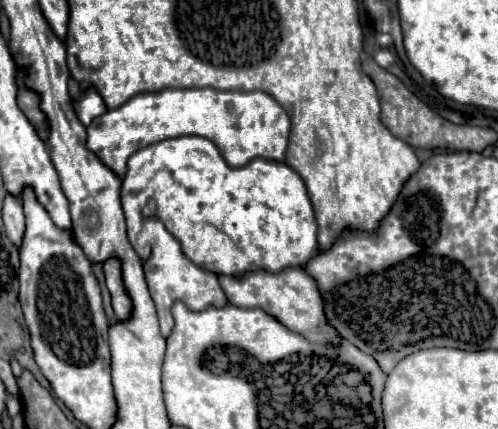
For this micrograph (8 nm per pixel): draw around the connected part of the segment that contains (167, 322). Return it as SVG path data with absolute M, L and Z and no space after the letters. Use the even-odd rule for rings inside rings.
M144 210L146 214L146 224L144 230L148 234L154 234L154 242L152 246L152 254L150 258L144 262L144 274L146 274L146 282L148 282L148 290L150 296L156 304L158 310L158 320L160 320L160 332L164 338L168 338L172 334L174 328L174 320L172 320L172 304L176 300L184 302L192 312L202 312L204 308L222 308L224 304L228 304L228 298L224 296L224 290L220 288L218 276L214 276L212 272L206 272L202 268L198 268L196 264L192 264L180 250L178 240L164 228L164 224L160 220L156 220L154 216L150 216L148 210Z

